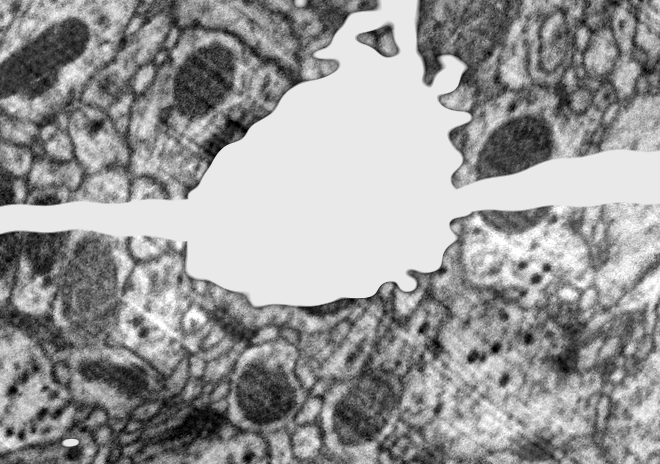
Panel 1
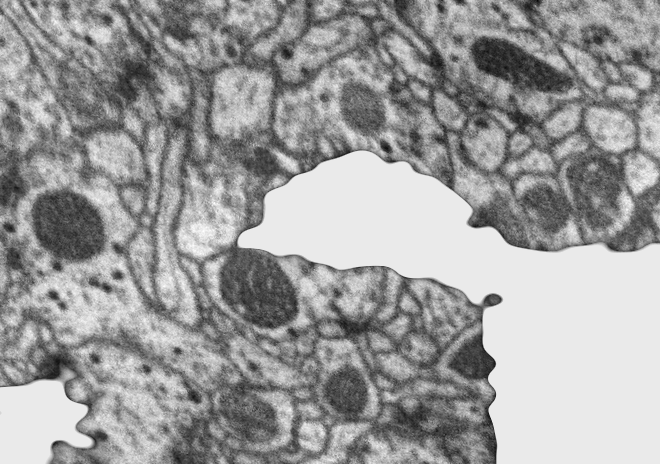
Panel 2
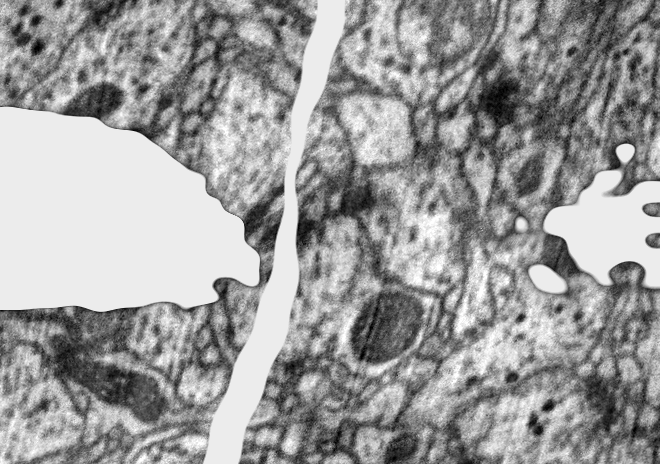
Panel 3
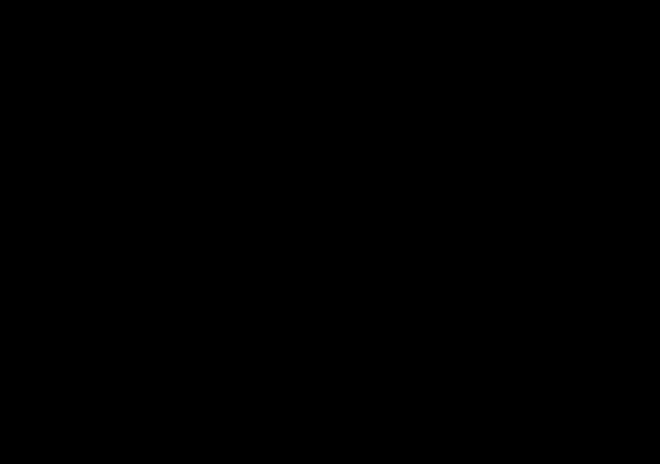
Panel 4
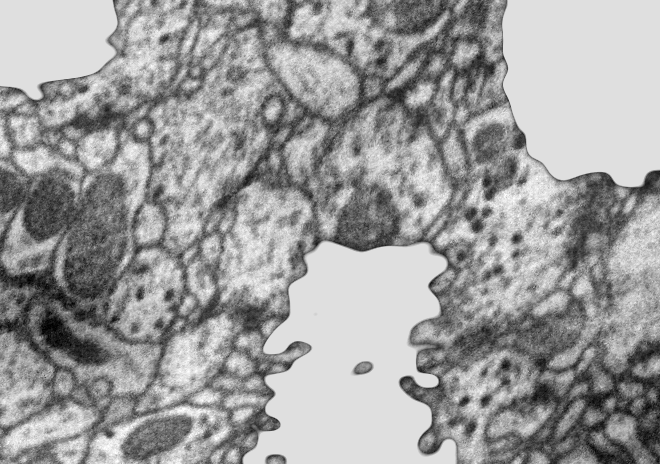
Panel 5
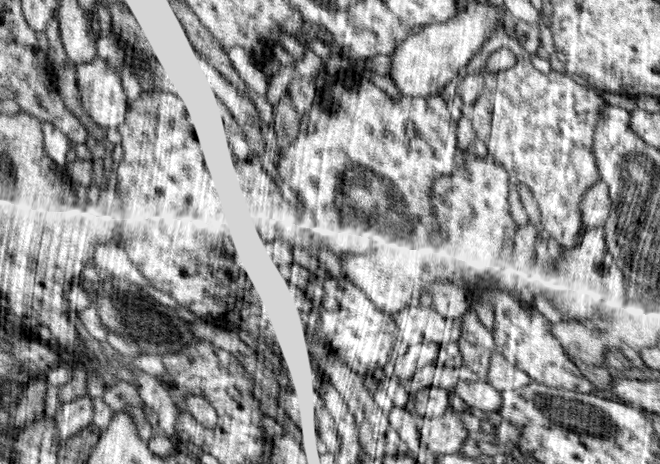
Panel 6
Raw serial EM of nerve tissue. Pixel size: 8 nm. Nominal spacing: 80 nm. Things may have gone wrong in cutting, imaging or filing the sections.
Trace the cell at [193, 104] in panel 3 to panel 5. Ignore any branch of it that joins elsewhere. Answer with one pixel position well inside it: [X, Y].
[214, 30]

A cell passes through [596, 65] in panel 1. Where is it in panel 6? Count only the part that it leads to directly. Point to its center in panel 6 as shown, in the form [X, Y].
[103, 101]

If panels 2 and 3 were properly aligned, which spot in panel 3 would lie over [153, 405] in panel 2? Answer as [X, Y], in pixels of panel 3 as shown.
[498, 434]

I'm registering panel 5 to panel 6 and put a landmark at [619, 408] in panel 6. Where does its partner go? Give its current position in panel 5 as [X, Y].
[111, 431]

